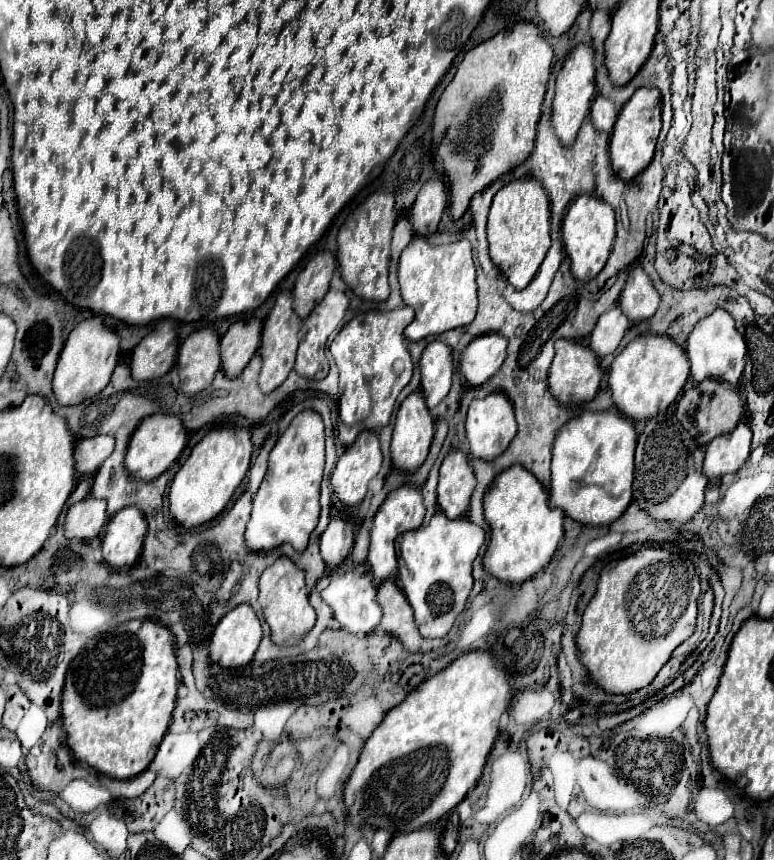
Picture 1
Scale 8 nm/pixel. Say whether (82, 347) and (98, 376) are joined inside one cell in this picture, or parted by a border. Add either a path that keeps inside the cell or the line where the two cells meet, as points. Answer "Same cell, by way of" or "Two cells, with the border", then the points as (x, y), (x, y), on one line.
Same cell, by way of (82, 365)

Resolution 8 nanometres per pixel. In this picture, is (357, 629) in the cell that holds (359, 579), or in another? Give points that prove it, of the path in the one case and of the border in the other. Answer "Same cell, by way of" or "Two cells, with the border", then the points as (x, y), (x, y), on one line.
Same cell, by way of (352, 604)

